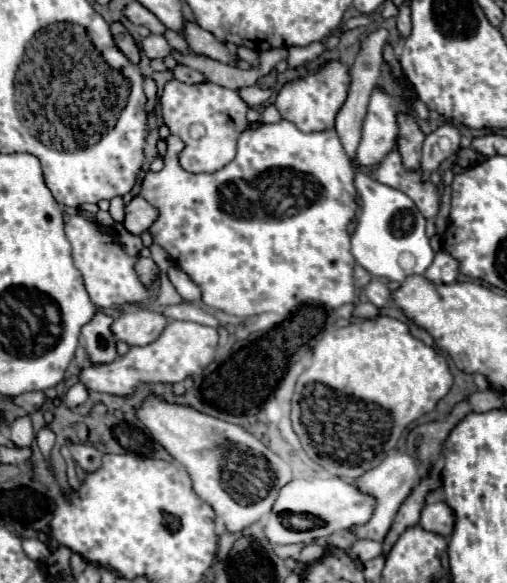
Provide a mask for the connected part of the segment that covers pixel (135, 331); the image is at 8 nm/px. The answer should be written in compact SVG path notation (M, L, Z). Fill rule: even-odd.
M132 309L128 313L122 313L112 323L112 333L118 341L124 341L130 347L148 345L150 341L156 341L162 329L166 327L166 317L162 313L154 313L148 309Z

